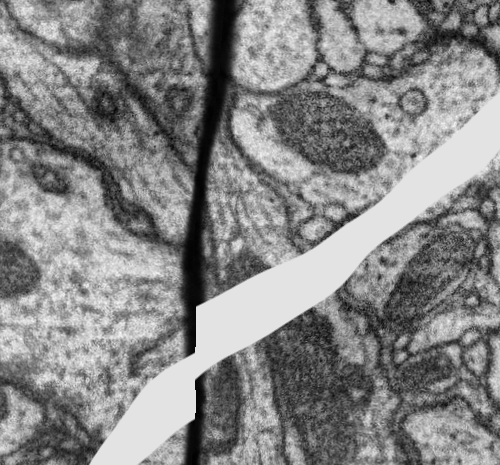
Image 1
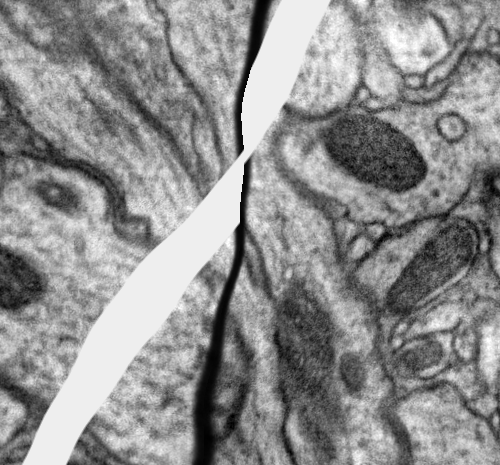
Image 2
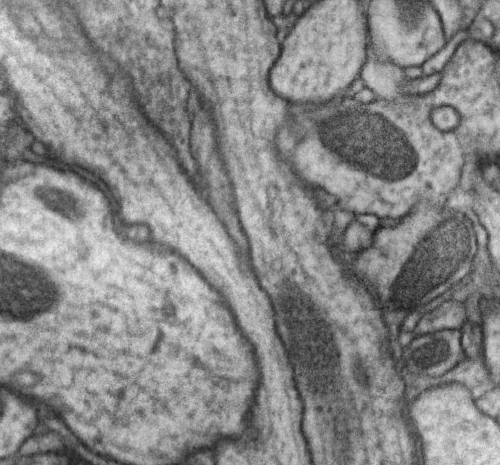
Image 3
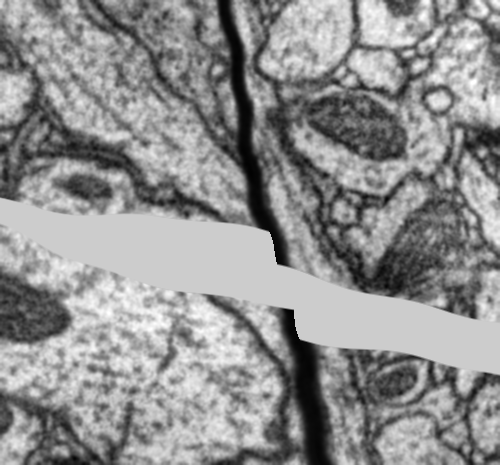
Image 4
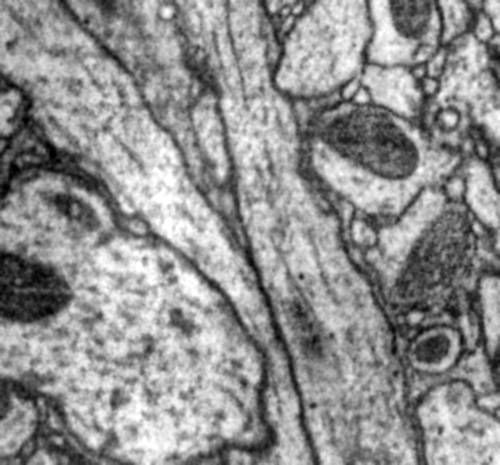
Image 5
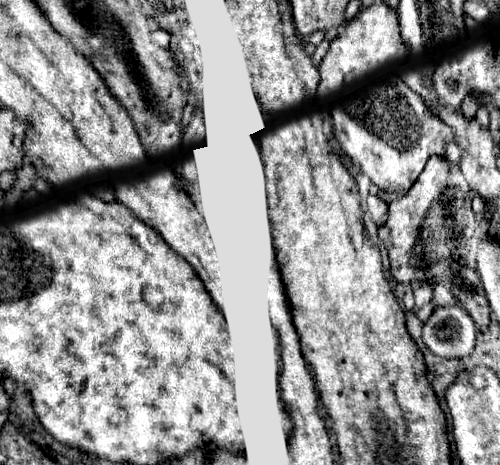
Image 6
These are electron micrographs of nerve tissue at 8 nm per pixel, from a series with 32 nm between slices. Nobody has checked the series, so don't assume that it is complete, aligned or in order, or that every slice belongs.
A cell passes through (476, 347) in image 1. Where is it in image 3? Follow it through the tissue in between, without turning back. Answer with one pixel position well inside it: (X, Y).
(472, 338)

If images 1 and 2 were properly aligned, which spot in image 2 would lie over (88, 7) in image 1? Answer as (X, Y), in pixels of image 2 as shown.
(78, 14)

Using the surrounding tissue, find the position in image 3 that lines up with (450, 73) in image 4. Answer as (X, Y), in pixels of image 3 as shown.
(457, 93)

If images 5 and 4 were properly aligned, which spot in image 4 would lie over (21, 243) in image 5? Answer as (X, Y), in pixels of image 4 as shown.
(26, 264)

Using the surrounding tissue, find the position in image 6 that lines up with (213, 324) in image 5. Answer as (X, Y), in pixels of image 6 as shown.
(181, 296)

